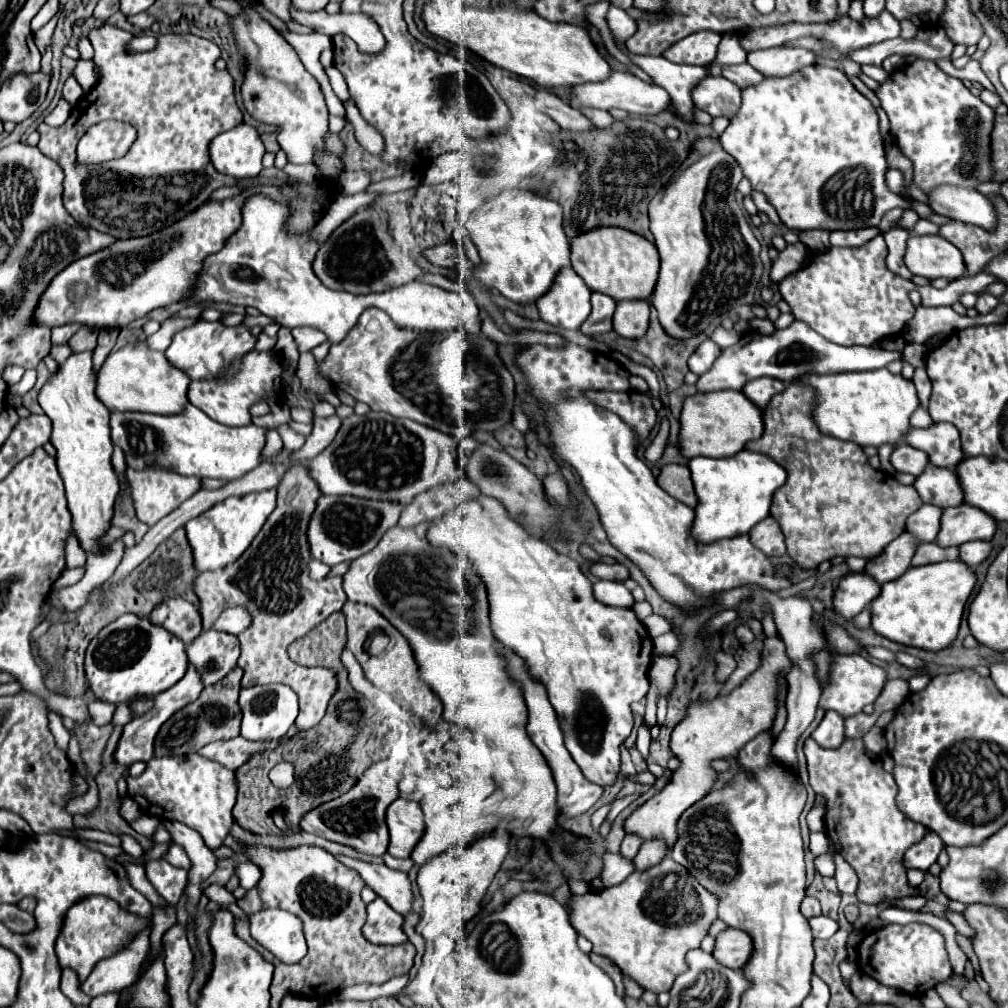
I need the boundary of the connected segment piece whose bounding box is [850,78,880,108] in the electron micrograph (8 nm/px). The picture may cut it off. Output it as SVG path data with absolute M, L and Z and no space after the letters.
M850 78L850 82L852 82L852 84L854 84L854 86L856 86L856 88L858 88L858 90L860 90L860 92L862 92L862 94L864 94L864 96L866 96L866 98L872 102L872 104L874 104L875 108L880 106L880 102L878 102L876 94L874 94L874 92L872 92L872 90L870 90L870 88L868 88L868 86L866 86L866 84L860 80L860 78Z

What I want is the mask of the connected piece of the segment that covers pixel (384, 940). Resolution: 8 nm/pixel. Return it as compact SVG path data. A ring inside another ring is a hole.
M376 898L366 906L366 922L362 926L362 934L372 944L402 944L406 942L406 934L402 932L402 916L394 912L384 900Z

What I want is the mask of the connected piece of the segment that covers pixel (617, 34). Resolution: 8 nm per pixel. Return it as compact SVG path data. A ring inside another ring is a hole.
M610 6L608 10L608 24L612 28L614 38L620 42L626 42L626 38L630 38L636 32L636 22L616 6Z

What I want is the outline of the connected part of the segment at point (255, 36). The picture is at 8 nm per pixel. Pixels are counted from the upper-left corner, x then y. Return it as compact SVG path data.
M246 10L246 14L234 18L234 32L240 52L244 52L248 60L248 72L242 84L244 106L252 118L280 128L278 144L288 154L288 162L312 162L314 148L318 146L342 158L342 142L338 134L328 134L328 108L320 84L304 68L296 50L254 10Z

